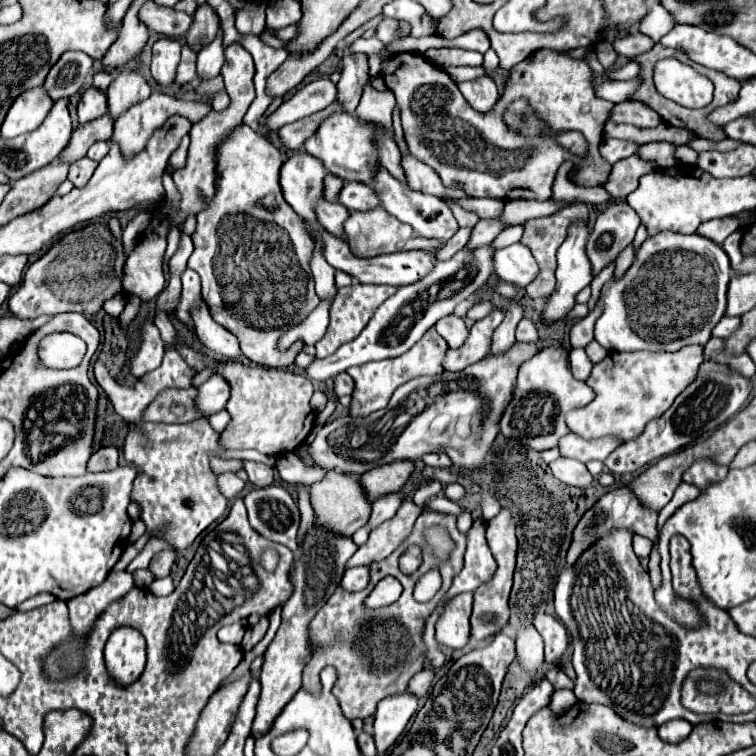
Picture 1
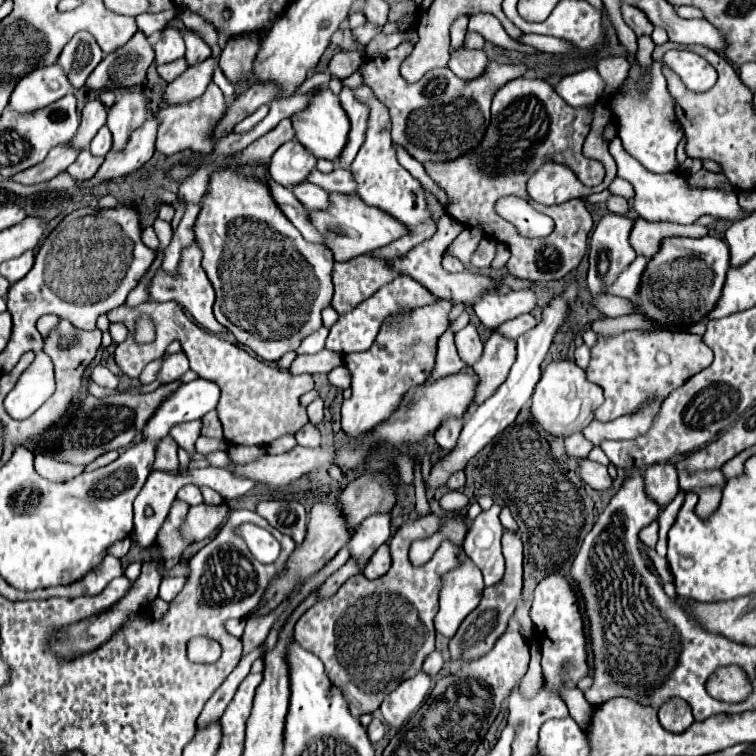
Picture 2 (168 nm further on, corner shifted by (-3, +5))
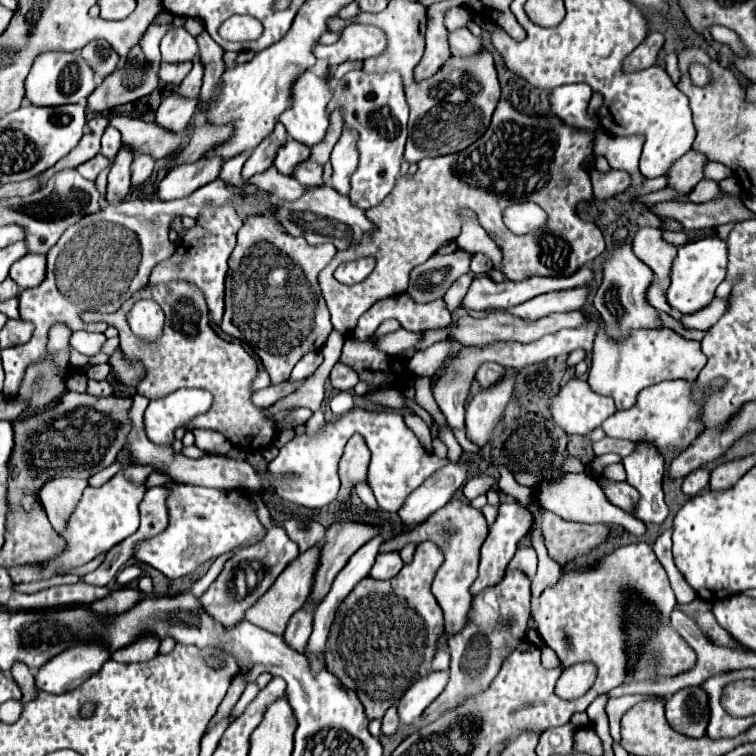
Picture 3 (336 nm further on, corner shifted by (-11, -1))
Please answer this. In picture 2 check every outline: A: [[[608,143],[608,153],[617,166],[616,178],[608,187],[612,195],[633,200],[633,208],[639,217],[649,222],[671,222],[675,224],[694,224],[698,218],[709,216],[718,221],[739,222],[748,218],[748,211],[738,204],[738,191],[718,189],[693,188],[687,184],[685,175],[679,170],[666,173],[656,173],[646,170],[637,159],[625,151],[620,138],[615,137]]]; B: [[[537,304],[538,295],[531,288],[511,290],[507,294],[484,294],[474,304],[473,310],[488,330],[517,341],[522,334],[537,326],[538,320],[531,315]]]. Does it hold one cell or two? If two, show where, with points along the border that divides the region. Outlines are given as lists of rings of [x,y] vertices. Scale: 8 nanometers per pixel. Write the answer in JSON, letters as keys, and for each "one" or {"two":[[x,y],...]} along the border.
{"A":{"two":[[616,177],[618,176],[626,180],[634,189],[633,200]]},"B":{"two":[[530,313],[519,314],[507,319],[500,323],[493,331]]}}

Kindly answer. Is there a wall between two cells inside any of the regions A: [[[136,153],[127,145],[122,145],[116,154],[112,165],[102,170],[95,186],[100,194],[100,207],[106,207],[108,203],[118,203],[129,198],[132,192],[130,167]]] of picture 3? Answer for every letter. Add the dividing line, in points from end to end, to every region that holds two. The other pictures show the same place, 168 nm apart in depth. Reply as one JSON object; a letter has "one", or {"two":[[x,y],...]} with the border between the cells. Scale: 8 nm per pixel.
{"A":{"two":[[110,167],[107,174],[104,196],[107,203]]}}

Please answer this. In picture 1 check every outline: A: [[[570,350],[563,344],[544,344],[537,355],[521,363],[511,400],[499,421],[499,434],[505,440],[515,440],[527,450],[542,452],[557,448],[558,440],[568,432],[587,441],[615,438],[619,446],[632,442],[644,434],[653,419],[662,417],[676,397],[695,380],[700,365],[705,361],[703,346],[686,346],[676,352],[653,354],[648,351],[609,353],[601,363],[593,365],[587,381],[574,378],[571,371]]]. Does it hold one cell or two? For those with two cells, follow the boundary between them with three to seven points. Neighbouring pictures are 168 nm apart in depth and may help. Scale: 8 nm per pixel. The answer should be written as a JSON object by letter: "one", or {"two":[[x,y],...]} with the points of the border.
{"A":{"two":[[586,382],[594,397],[586,404],[571,409],[565,415],[565,423],[569,431]]}}

